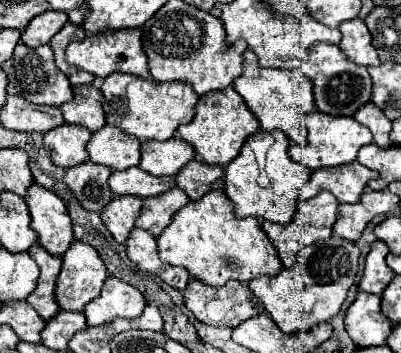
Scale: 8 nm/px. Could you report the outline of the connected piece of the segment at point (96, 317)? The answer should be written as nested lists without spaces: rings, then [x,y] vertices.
[[[110,276],[104,282],[102,294],[86,304],[84,316],[88,320],[88,326],[100,326],[112,322],[118,316],[136,318],[142,314],[144,306],[146,306],[146,298],[138,288]]]

